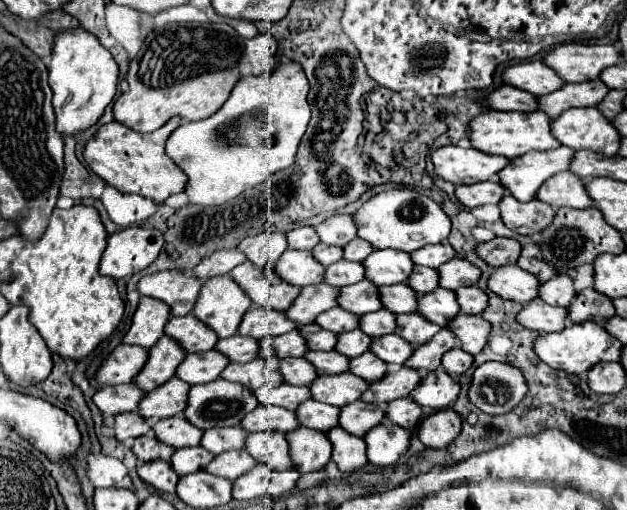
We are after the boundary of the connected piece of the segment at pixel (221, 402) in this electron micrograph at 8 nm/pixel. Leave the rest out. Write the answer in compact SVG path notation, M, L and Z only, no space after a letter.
M217 378L215 382L207 382L207 384L199 384L199 386L191 388L185 416L191 424L195 424L203 430L215 428L215 426L239 426L243 416L249 414L251 410L255 410L257 406L259 406L259 400L255 398L253 390L249 390L247 386L241 386L239 382L229 382L229 380Z

